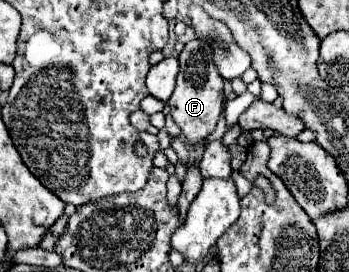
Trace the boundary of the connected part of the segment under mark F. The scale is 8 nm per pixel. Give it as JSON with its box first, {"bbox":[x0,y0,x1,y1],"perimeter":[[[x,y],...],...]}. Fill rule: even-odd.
{"bbox":[167,39,223,145],"perimeter":[[[193,39],[179,53],[177,87],[167,103],[171,107],[171,117],[179,125],[185,139],[191,145],[205,145],[205,139],[215,131],[223,111],[223,77],[215,71],[215,65],[211,63],[211,47],[205,41]]]}

